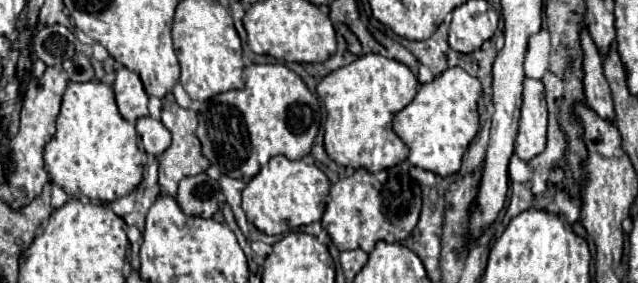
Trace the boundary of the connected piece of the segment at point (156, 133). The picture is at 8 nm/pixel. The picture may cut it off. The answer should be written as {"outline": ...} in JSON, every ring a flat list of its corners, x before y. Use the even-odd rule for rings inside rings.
{"outline":[[141,117,137,121,137,133,143,141,143,147,149,155,161,155,171,145,171,133,167,127,153,117]]}

